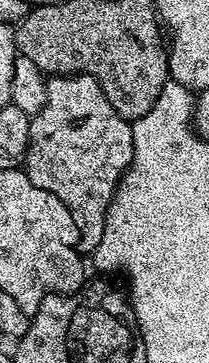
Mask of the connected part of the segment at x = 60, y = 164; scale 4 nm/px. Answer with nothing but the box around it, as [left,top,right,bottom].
[25,76,132,253]

